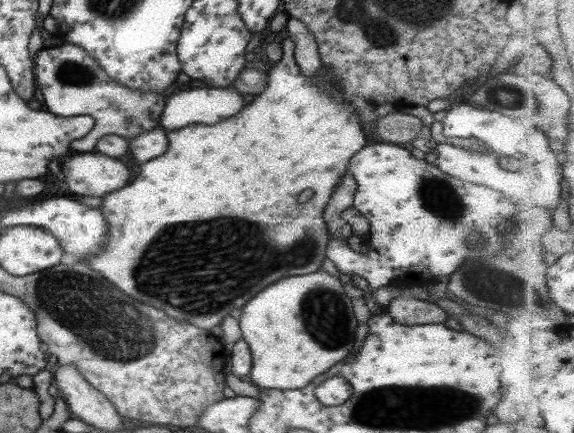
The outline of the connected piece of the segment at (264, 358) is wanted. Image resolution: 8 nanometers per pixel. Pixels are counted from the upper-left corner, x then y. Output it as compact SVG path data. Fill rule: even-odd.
M318 270L306 275L280 279L260 291L256 297L252 297L242 307L239 320L242 340L249 345L252 354L248 381L266 389L297 390L306 387L315 377L326 373L345 359L354 347L359 322L353 310L353 301L344 292L344 286L339 277Z

